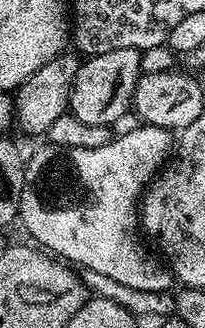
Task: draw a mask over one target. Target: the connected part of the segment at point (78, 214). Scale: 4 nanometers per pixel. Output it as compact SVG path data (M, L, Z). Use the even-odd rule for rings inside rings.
M139 127L121 136L119 133L102 146L43 146L32 157L28 156L24 165L24 189L21 192L18 220L20 224L24 223L25 230L37 240L33 241L41 249L77 269L96 270L131 289L167 293L173 287L174 277L161 261L160 265L144 249L145 241L138 231L138 201L169 159L174 148L174 136L166 128Z

